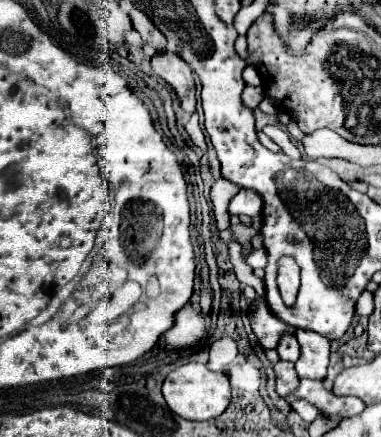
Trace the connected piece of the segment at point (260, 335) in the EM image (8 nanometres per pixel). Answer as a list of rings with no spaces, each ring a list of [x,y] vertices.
[[[258,298],[258,300],[250,302],[248,320],[250,320],[250,326],[252,326],[258,342],[264,348],[276,348],[276,344],[280,342],[280,336],[284,336],[284,334],[294,336],[296,334],[294,328],[290,328],[288,324],[280,322],[280,318],[276,318],[272,314],[272,310],[268,308],[264,298]]]

